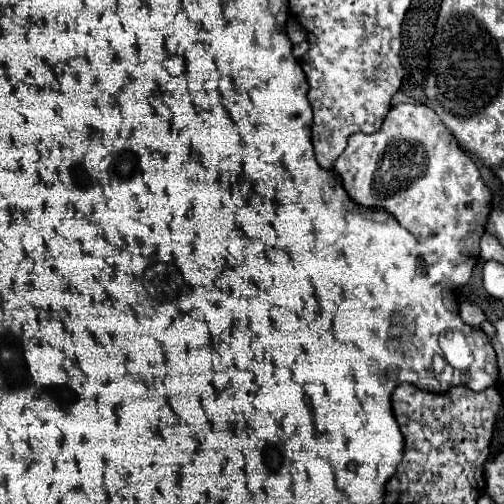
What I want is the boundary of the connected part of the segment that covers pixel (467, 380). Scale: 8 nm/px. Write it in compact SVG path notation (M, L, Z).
M473 329L471 341L473 341L475 361L467 371L463 371L459 383L467 385L473 391L481 391L481 389L493 387L497 383L497 373L499 373L497 357L495 357L493 345L489 341L485 343L481 329Z

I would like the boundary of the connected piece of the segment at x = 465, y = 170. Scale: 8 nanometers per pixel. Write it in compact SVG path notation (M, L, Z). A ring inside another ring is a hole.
M411 103L391 107L379 131L371 135L353 133L349 137L349 145L341 153L333 169L341 175L343 185L347 187L347 193L355 203L387 209L393 217L397 217L399 225L415 237L425 273L433 283L441 283L449 290L453 288L453 294L456 295L456 289L469 281L471 271L479 259L479 239L485 233L485 223L491 213L491 197L479 175L479 169L459 149L457 139L447 131L441 119L437 119L433 109ZM471 237L475 243L473 249L469 247Z

